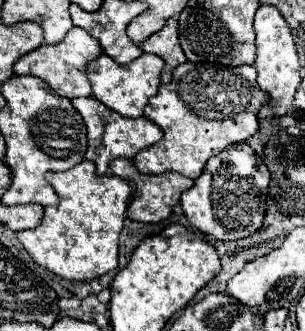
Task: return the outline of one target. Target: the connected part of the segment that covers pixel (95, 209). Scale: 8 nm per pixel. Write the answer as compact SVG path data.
M83 160L65 172L47 172L47 182L59 196L57 206L47 206L43 222L33 230L17 232L31 258L65 280L93 280L117 268L119 232L131 202L131 182L117 176L97 176L95 164Z

